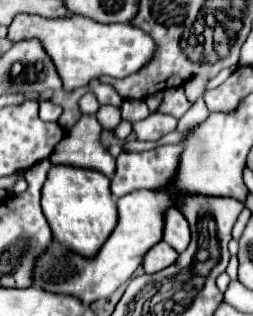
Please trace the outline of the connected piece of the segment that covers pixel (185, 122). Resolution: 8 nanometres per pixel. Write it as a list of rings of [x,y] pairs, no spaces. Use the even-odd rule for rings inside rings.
[[[205,92],[198,98],[197,104],[195,104],[195,106],[191,106],[191,108],[187,110],[187,114],[179,120],[179,124],[177,124],[177,132],[187,134],[189,130],[197,128],[203,120],[207,120],[209,110],[207,110],[207,106],[205,106],[205,102],[203,100],[204,94]]]

